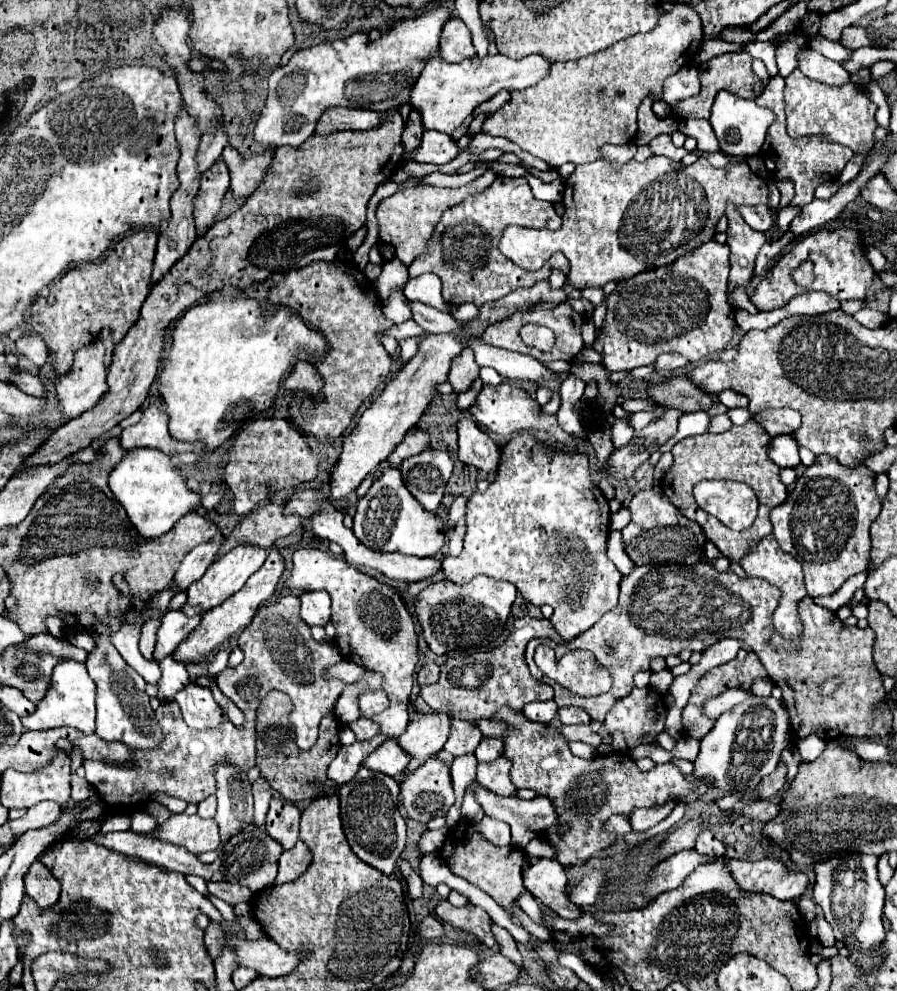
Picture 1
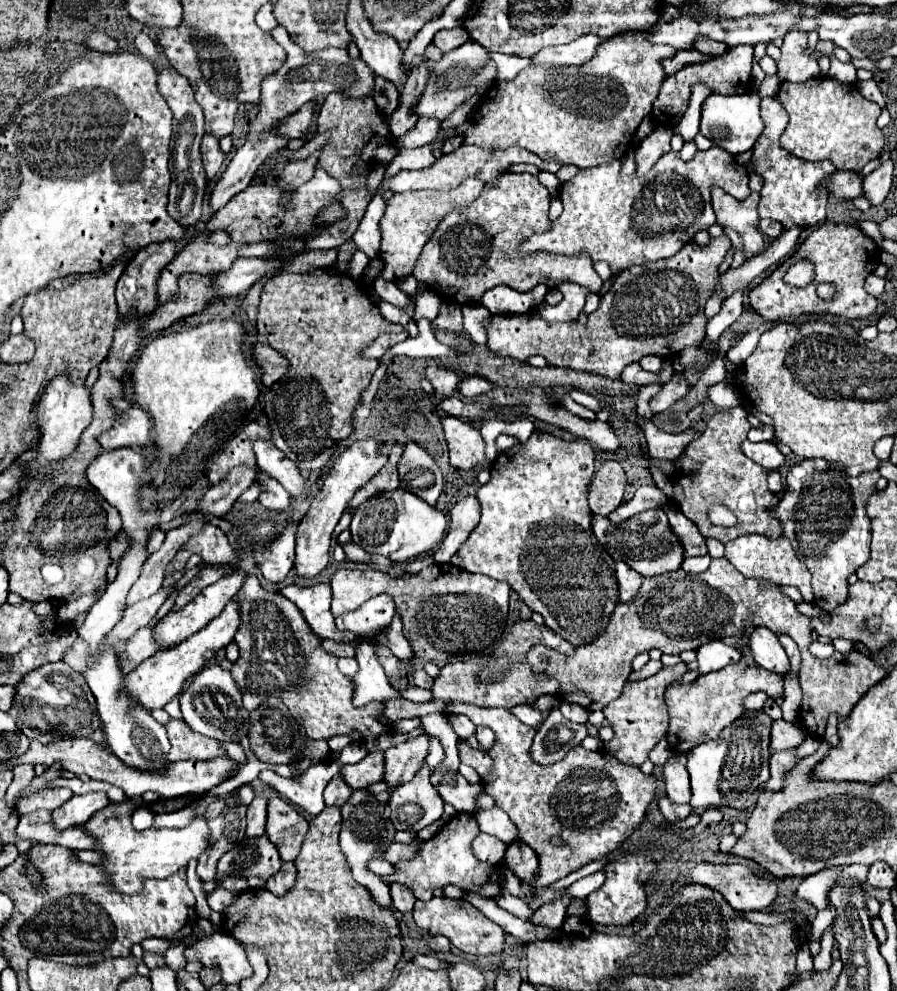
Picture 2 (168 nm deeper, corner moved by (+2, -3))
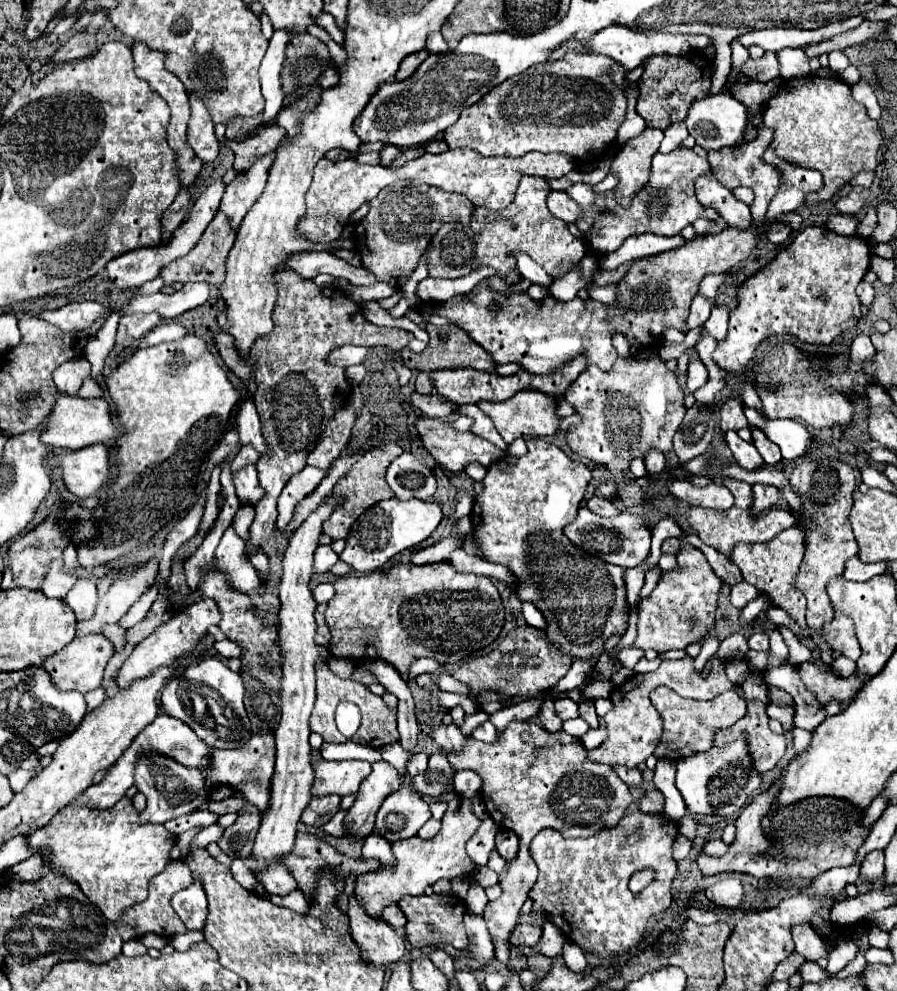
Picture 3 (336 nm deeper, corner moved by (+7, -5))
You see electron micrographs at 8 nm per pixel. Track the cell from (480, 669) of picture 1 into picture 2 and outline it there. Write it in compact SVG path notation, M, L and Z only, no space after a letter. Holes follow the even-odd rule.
M534 620L516 622L512 626L510 634L506 636L506 640L498 646L498 650L494 650L494 654L468 660L468 678L462 680L456 674L444 670L444 666L442 666L440 676L436 678L436 682L432 686L434 700L440 700L444 704L466 702L466 704L474 704L474 706L482 706L482 708L490 708L490 706L514 708L518 704L534 704L536 698L540 698L544 694L558 694L560 686L556 684L556 680L552 680L546 674L534 674L530 664L526 664L526 652L528 652L528 648L532 648L536 644L550 646L564 654L574 652L574 646L568 644L556 632L552 632L548 626L538 626Z

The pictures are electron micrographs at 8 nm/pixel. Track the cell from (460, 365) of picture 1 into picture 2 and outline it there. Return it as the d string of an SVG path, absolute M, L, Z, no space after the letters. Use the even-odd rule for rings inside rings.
M434 362L428 364L426 368L426 378L430 380L430 384L434 386L434 392L442 394L442 396L452 396L460 382L462 382L462 376L456 372L456 370L450 370L450 368L444 368L444 366L438 366Z

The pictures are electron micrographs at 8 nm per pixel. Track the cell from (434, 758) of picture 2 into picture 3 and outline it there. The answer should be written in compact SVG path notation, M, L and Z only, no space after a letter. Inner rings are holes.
M413 754L413 758L407 762L407 772L411 776L417 776L427 770L427 754Z

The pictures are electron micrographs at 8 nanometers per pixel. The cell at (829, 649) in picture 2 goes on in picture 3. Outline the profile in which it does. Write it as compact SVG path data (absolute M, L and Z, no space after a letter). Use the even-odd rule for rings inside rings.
M763 629L763 631L769 635L771 640L771 660L769 660L769 668L775 668L775 666L781 666L783 660L787 658L787 646L783 642L783 636L779 634L778 629Z

